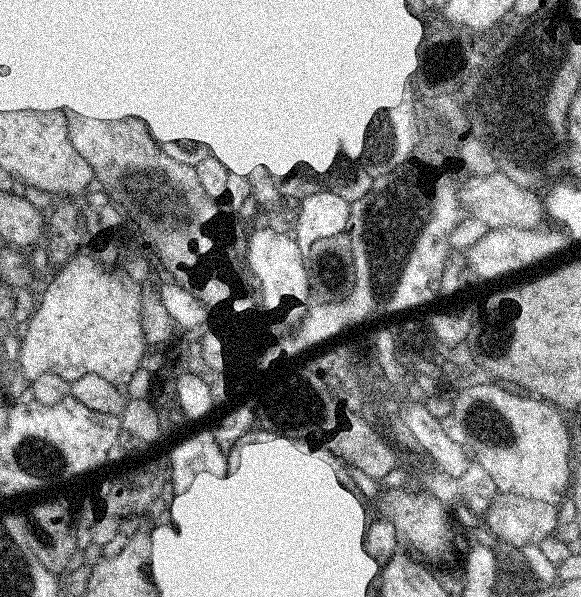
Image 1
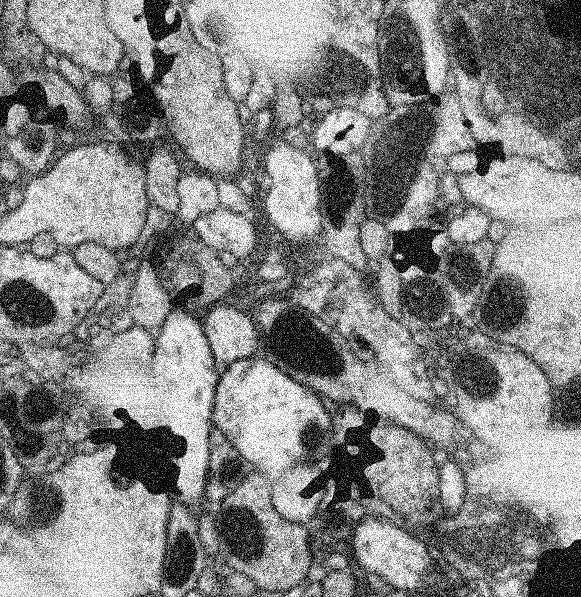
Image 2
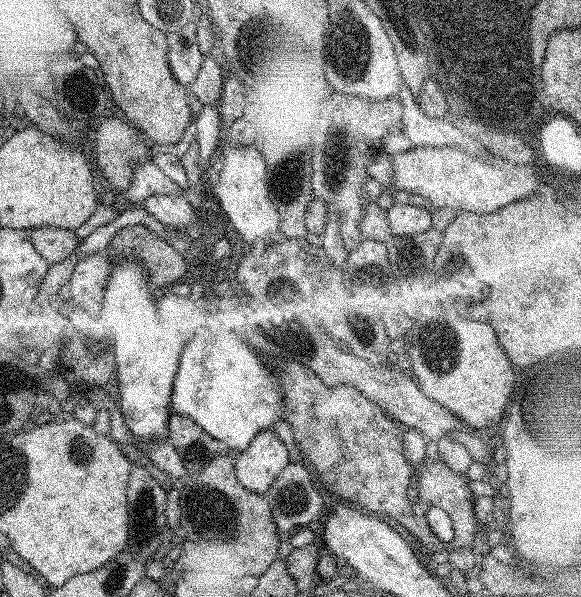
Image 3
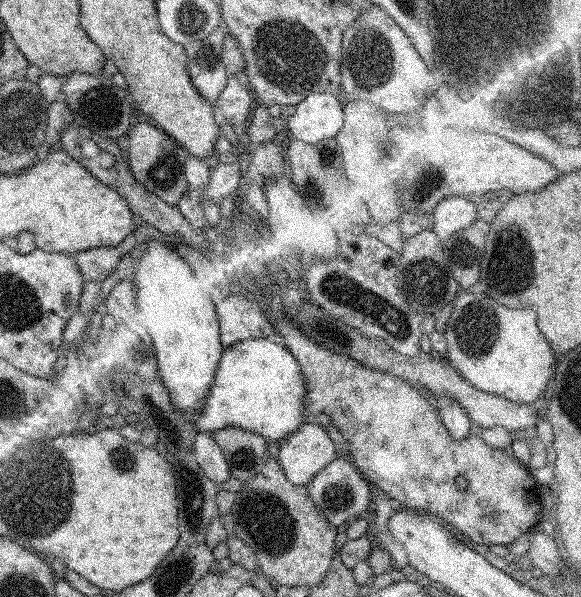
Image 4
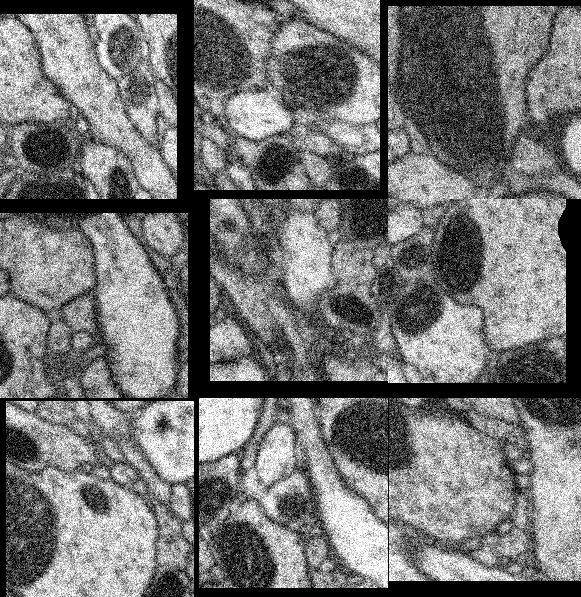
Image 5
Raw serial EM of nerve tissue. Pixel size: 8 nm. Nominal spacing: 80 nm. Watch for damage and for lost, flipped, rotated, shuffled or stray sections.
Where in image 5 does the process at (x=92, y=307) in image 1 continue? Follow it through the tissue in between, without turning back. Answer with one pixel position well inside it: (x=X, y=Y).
(x=51, y=268)

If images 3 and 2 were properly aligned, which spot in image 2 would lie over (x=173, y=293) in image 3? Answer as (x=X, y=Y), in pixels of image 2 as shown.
(x=224, y=312)

